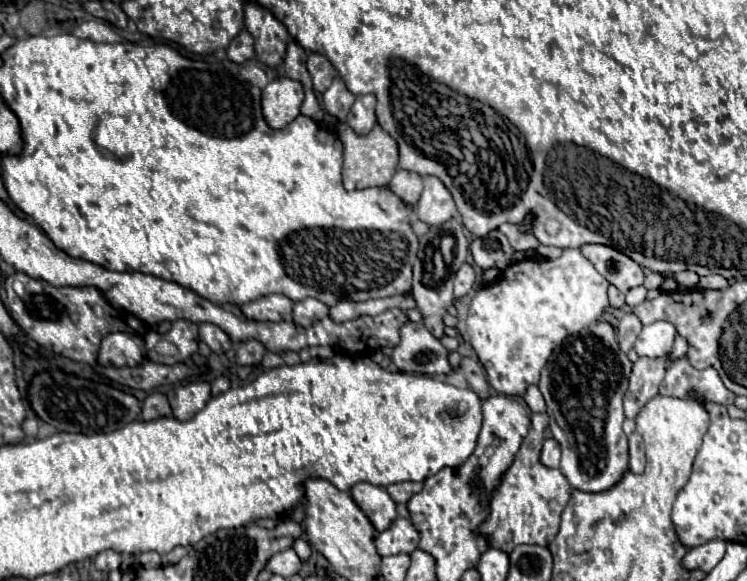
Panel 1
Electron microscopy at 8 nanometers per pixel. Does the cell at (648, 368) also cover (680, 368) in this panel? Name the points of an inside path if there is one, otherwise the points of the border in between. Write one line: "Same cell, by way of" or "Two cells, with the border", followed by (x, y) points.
Two cells, with the border (659, 394), (659, 387), (661, 386), (662, 380), (664, 379), (669, 360)

